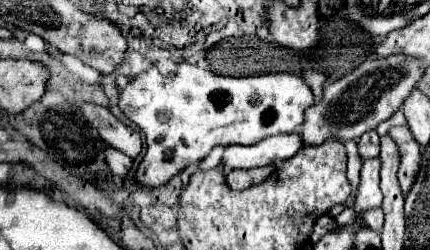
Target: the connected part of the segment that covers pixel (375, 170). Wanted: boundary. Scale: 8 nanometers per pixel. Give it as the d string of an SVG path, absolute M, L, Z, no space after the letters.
M366 159L360 171L360 185L356 197L356 211L374 209L382 205L382 191L380 191L380 161Z

